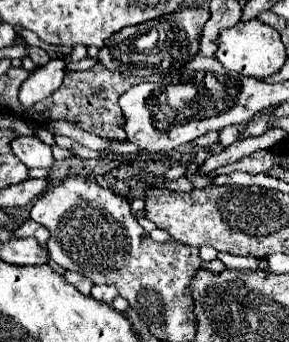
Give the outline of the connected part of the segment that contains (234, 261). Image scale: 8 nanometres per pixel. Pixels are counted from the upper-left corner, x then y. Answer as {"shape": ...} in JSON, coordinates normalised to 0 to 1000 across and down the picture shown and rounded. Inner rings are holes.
{"shape":[[[761,737],[754,760],[768,760],[782,772],[782,784],[810,784],[810,789],[907,789],[907,795],[927,795],[927,766],[893,760],[893,754],[837,754],[837,749],[803,749],[803,743]]]}

